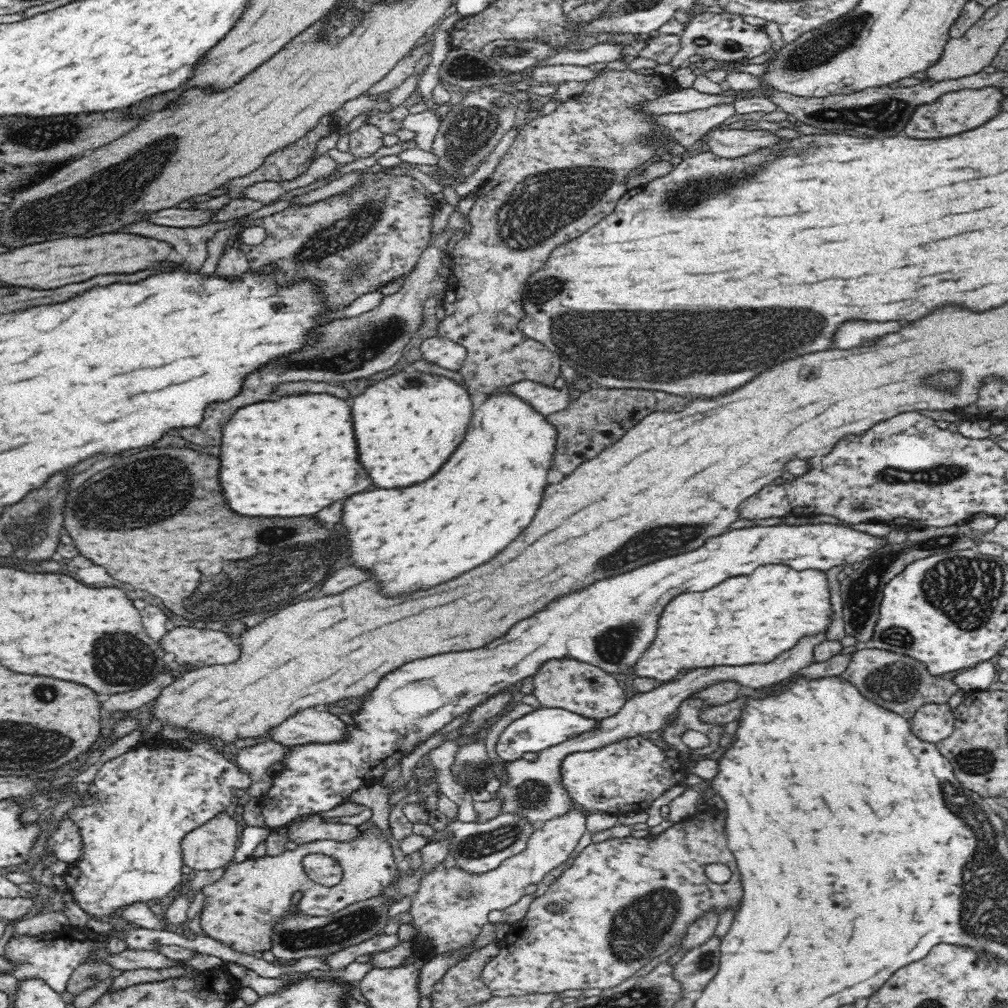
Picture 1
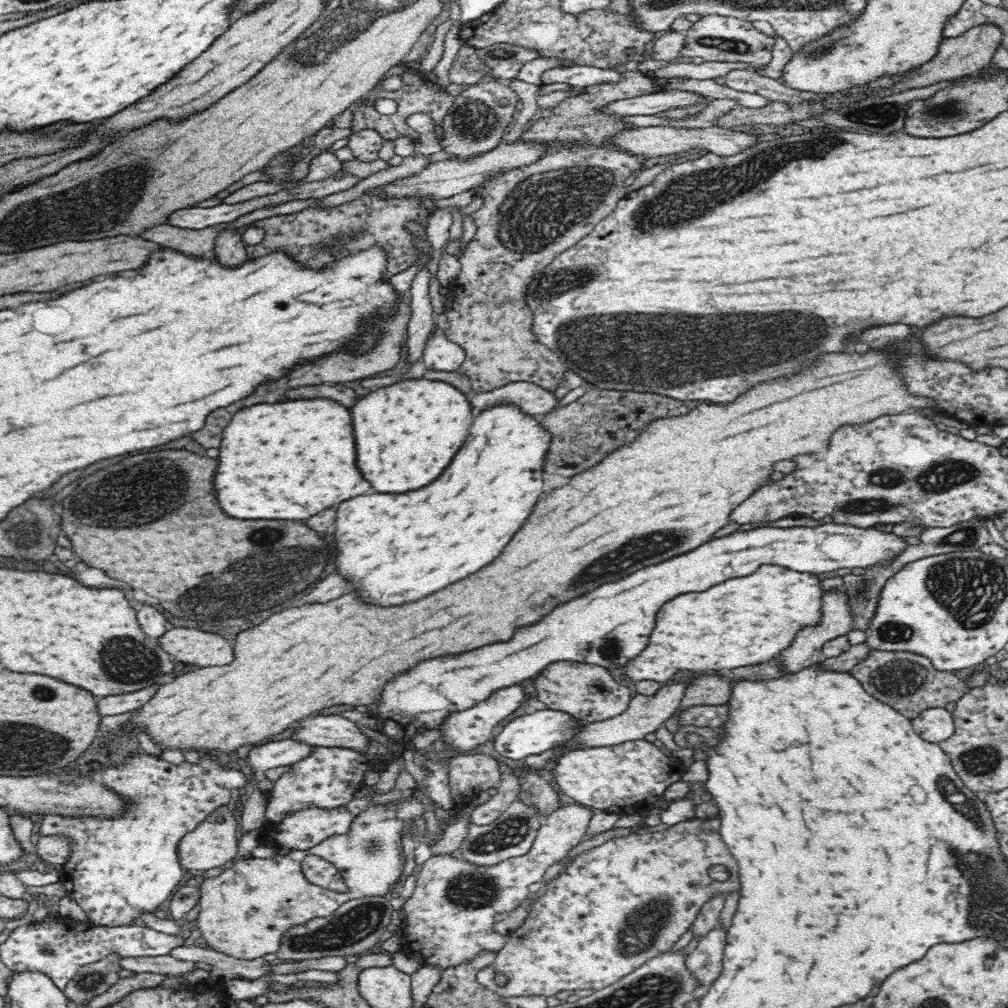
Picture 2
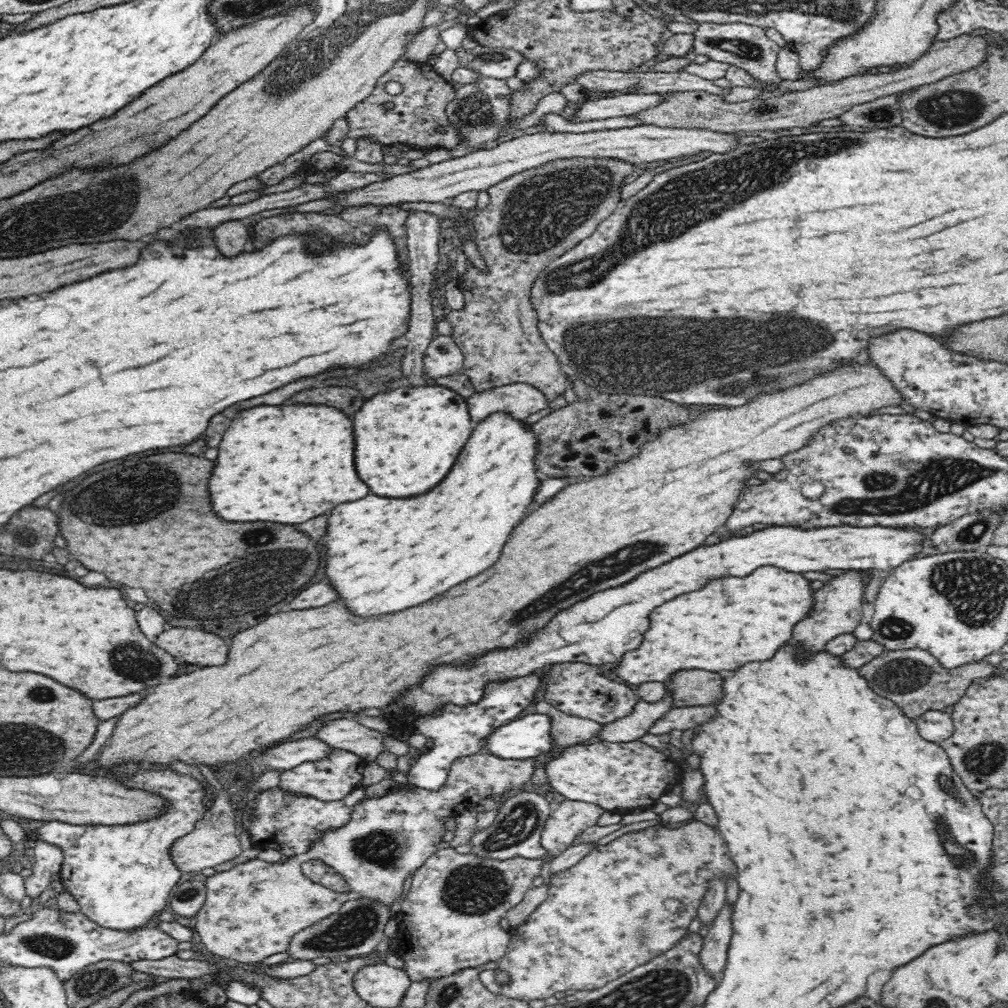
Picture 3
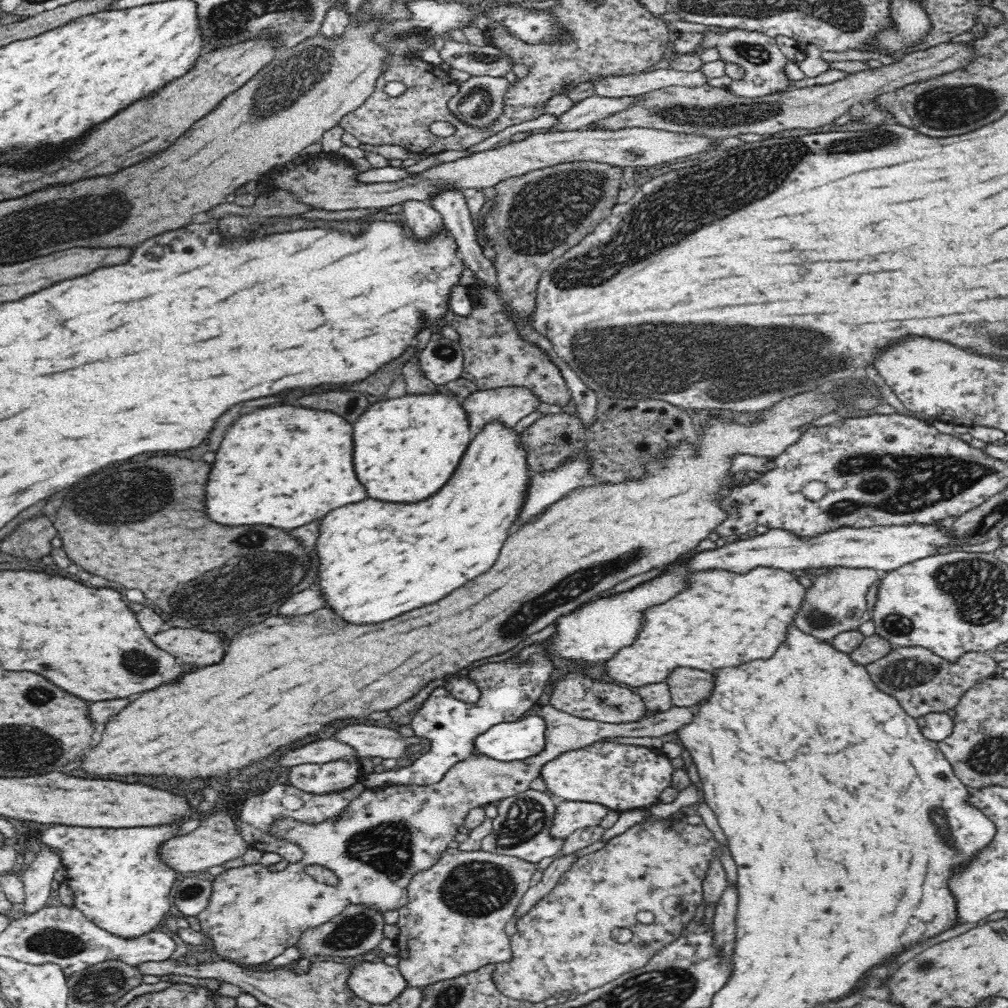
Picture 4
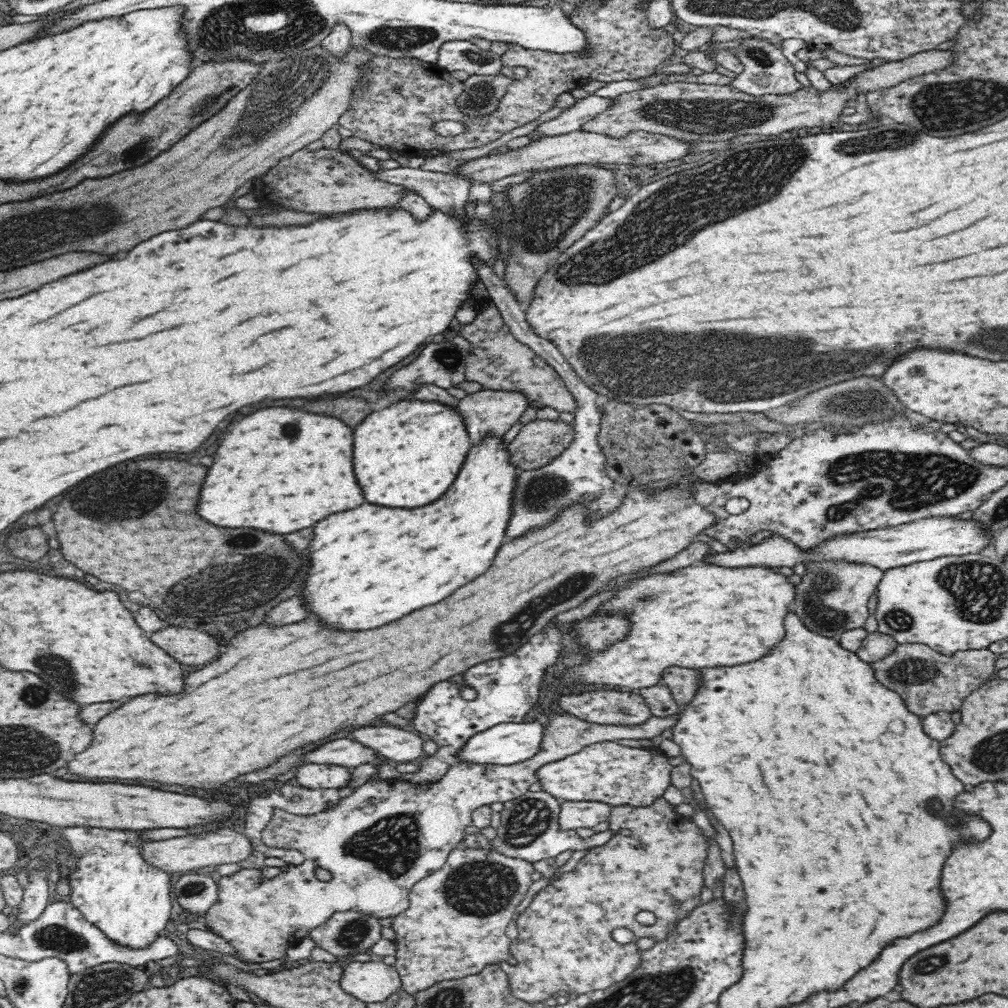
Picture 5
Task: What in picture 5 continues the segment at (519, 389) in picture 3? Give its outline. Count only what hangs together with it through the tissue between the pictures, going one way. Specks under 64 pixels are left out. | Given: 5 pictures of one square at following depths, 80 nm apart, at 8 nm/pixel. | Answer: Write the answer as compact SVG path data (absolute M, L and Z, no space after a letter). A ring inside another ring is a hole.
M482 389L478 392L467 394L460 399L458 412L462 415L470 442L474 445L478 444L482 440L482 436L486 436L488 432L496 436L506 434L530 406L525 392L520 392L519 389Z

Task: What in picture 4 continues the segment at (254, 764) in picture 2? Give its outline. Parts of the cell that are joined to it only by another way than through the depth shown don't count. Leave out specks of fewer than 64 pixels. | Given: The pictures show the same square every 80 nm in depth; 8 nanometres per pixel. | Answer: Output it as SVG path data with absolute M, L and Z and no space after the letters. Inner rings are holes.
M316 740L298 748L292 748L276 758L277 766L292 768L300 764L325 764L334 760L346 759L354 761L359 759L357 751L350 746L336 740Z

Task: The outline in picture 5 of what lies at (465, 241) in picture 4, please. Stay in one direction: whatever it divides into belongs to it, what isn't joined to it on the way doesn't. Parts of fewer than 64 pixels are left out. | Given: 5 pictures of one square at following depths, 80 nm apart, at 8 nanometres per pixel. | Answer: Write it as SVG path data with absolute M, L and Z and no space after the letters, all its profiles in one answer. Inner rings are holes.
M407 166L372 171L374 178L415 190L434 209L467 218L465 206L472 181L454 173L430 172ZM472 258L472 262L474 262L474 268L476 268L478 276L480 276L480 282L486 284L490 298L494 300L494 304L502 312L503 321L509 326L512 334L519 341L527 344L550 366L553 366L562 381L565 382L567 389L576 399L575 421L573 423L575 437L569 447L550 464L542 468L520 472L513 496L512 519L510 519L510 524L508 524L506 529L506 538L510 538L510 536L518 538L518 536L526 534L532 528L540 528L540 526L548 524L564 506L578 502L583 495L599 494L599 497L590 501L587 506L589 514L598 519L601 514L614 510L622 502L622 496L626 494L627 490L627 487L620 483L615 483L604 473L606 459L604 459L604 455L602 455L602 451L598 447L598 439L596 438L600 428L600 418L602 418L599 408L602 398L580 379L578 373L571 367L571 364L564 360L564 356L560 354L560 351L556 350L556 346L552 342L548 342L546 338L542 338L538 336L538 333L534 332L531 324L527 321L525 312L520 310L518 301L514 300L512 293L504 288L504 284L498 278L498 274L488 264L484 264L484 262L476 260L476 258Z

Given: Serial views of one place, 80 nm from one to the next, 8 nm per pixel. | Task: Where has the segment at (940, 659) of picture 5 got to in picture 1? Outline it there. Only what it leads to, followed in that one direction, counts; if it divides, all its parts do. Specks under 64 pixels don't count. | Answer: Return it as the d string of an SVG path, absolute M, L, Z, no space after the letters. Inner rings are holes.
M864 648L851 652L848 657L850 662L846 670L836 677L850 682L850 685L856 687L864 699L872 701L874 705L884 707L909 720L924 704L948 703L950 696L958 690L956 684L950 679L930 674L924 663L919 663L908 656L887 650Z

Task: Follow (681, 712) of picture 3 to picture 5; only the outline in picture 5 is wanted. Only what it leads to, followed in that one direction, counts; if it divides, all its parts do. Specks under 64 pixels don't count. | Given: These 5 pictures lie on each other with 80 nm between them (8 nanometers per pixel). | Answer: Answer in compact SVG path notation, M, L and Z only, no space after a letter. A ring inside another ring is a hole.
M681 711L670 716L649 716L642 724L630 726L614 724L596 724L588 722L570 713L551 712L548 715L546 731L538 754L522 763L510 765L460 762L452 766L435 783L416 784L402 780L384 780L364 783L352 794L332 809L312 815L295 815L282 809L276 809L270 822L262 831L263 841L276 848L292 848L300 851L305 860L303 864L288 865L278 876L267 878L260 869L244 869L230 876L222 876L218 883L218 900L206 910L203 924L207 930L230 944L234 957L246 962L268 962L284 957L290 945L307 936L307 933L323 925L334 913L357 910L376 918L396 916L409 906L410 888L428 874L442 868L451 850L464 838L464 828L471 824L471 814L480 806L506 803L529 791L529 786L537 781L537 772L556 759L581 752L586 746L603 741L620 739L655 739L659 740L662 732L674 728ZM317 867L331 873L328 882L320 882L313 874Z

